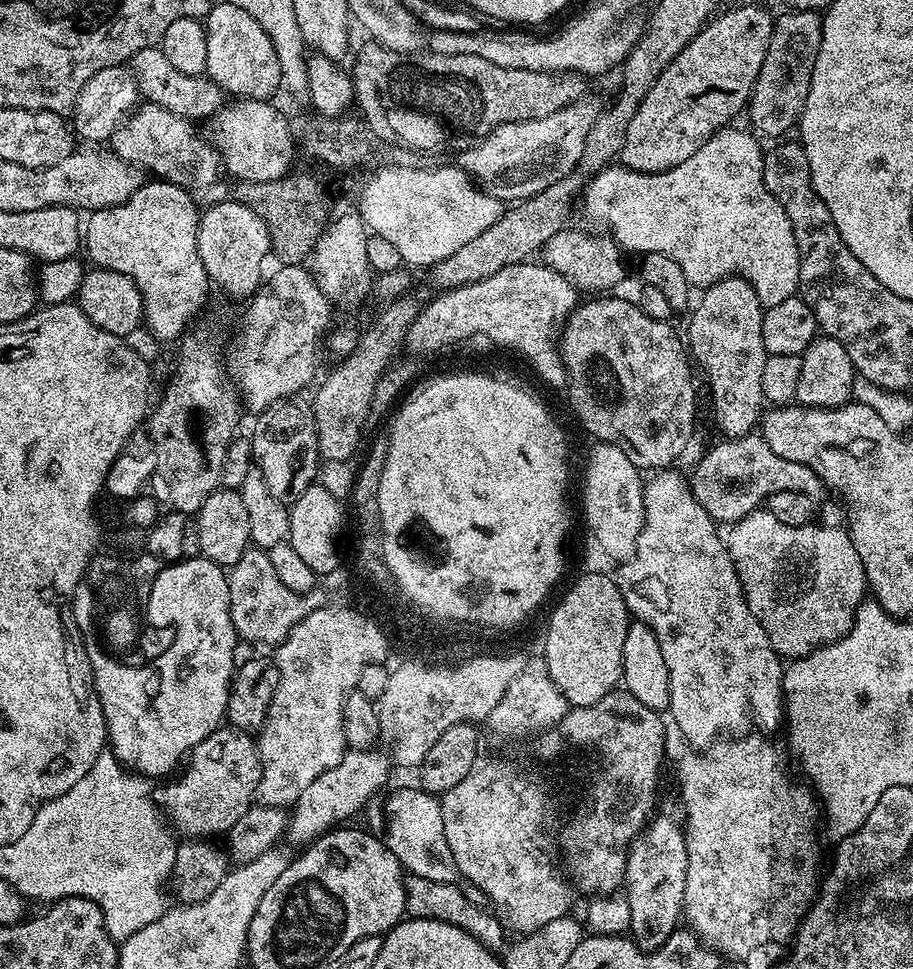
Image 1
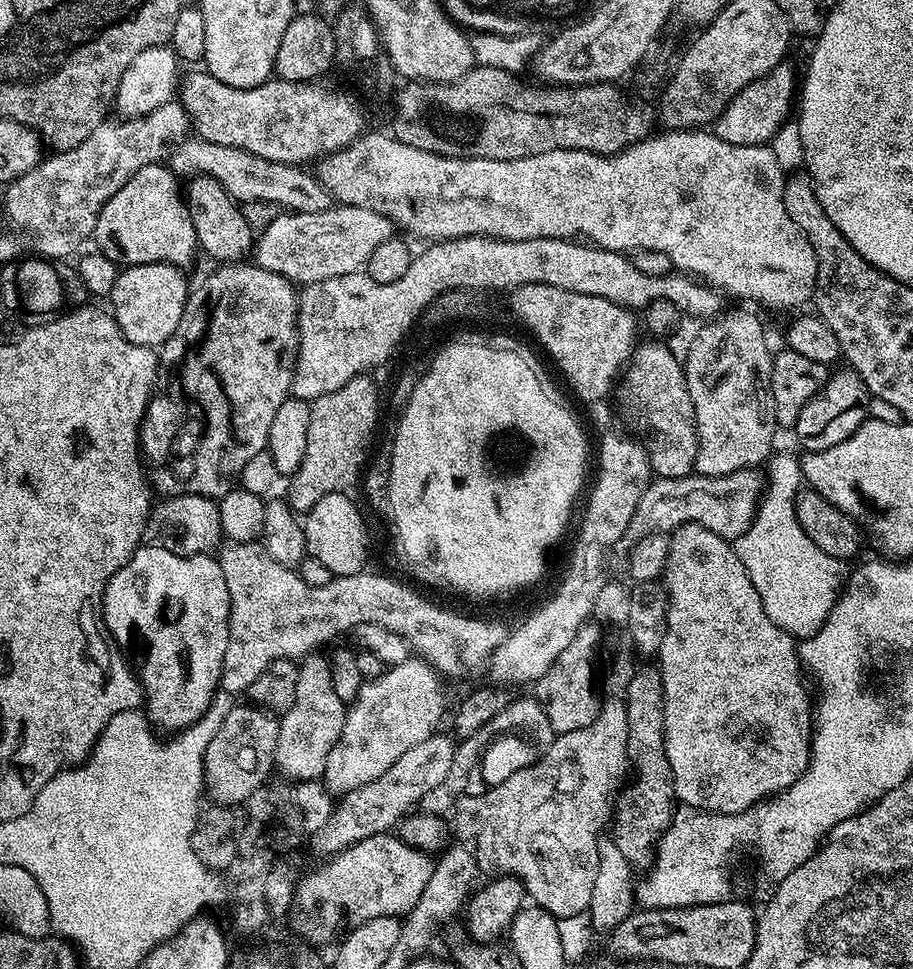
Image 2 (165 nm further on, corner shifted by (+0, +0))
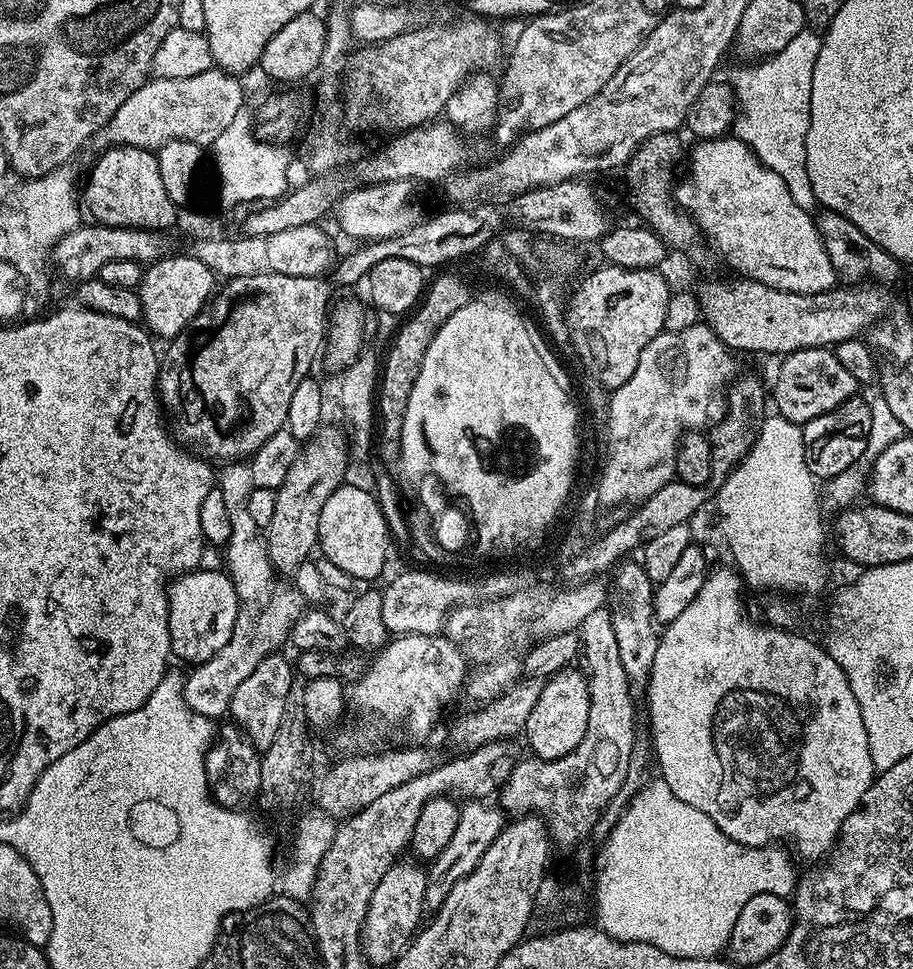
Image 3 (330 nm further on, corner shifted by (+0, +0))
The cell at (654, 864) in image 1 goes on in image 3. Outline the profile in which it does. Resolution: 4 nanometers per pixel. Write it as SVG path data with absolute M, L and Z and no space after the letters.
M624 562L611 573L610 576L610 611L614 622L614 635L618 638L618 654L622 658L622 670L626 670L626 678L633 689L647 689L650 672L654 666L654 654L658 654L658 642L660 632L652 605L652 593L654 585L650 577L646 574L643 563L628 564Z

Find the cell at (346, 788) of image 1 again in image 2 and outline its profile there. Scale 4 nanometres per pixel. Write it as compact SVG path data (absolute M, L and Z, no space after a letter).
M410 658L401 664L385 667L378 678L365 680L345 711L342 734L334 750L330 750L330 758L326 758L322 783L330 793L353 792L358 790L358 786L366 786L366 782L374 782L374 778L386 774L386 770L390 770L390 766L394 766L410 746L418 746L418 742L430 738L437 731L436 723L444 716L444 688L439 678L437 669L427 659Z

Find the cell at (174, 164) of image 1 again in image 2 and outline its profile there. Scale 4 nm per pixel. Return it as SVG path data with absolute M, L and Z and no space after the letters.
M195 134L179 141L171 149L166 164L180 178L193 176L214 178L223 186L226 194L237 202L261 200L264 204L281 204L280 208L289 213L305 212L306 214L326 211L334 204L334 197L321 186L320 181L311 171L295 164L270 162L266 158L258 158L234 146L218 146L214 142L201 140Z

